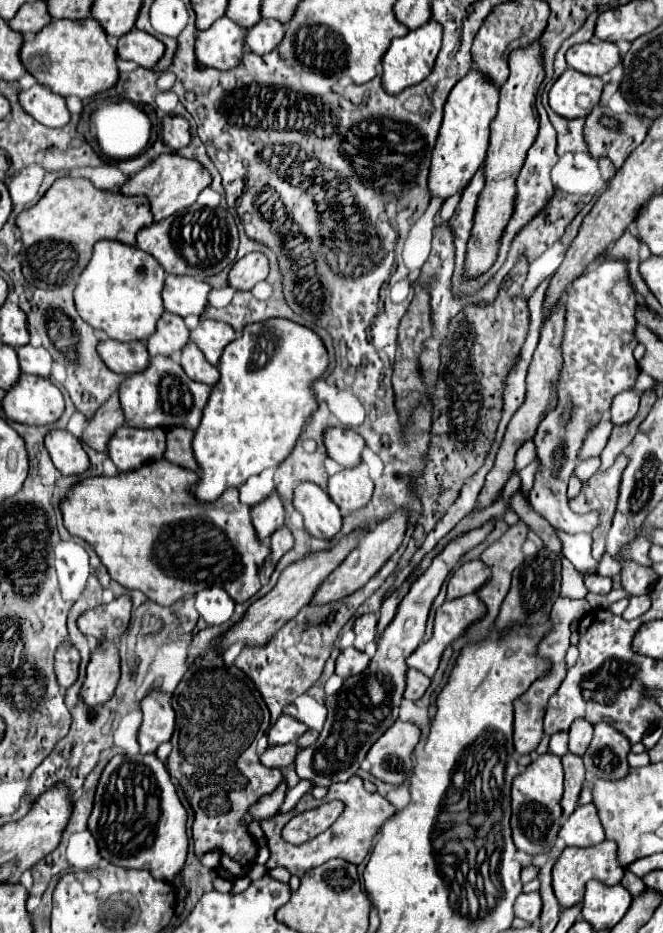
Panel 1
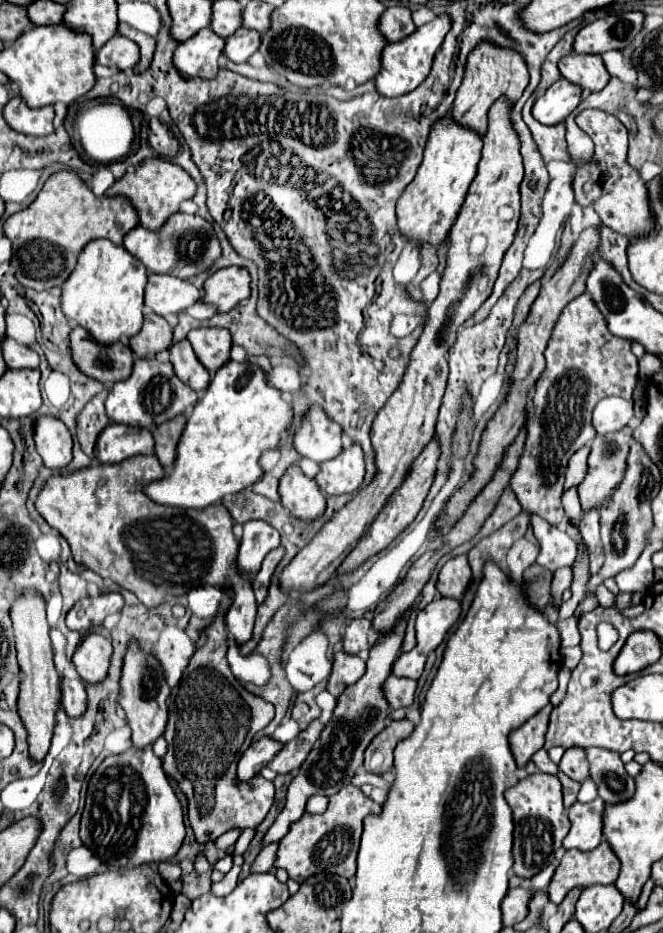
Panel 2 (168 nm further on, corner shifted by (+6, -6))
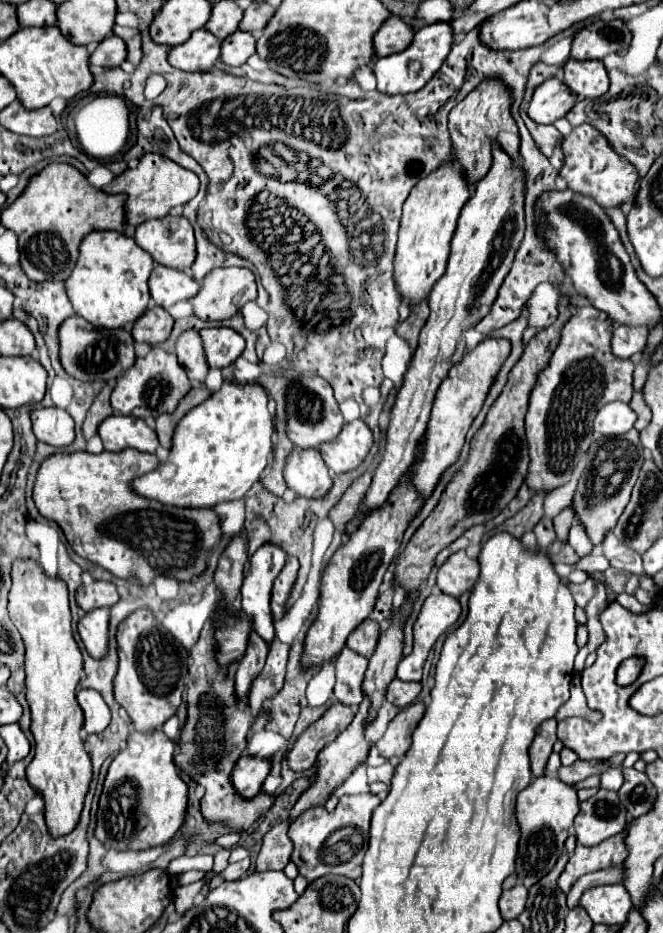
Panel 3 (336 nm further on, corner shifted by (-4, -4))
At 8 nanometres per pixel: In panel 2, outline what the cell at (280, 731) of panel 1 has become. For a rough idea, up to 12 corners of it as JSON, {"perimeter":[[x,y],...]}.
{"perimeter":[[263,736],[237,764],[239,780],[249,780],[283,748]]}

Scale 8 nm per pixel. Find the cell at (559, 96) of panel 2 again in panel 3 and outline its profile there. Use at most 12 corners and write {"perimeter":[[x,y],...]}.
{"perimeter":[[559,78],[535,88],[527,114],[553,124],[575,106],[577,96]]}

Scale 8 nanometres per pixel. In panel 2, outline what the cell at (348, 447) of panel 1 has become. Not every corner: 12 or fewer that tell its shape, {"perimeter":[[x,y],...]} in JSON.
{"perimeter":[[311,406],[295,432],[301,456],[317,464],[343,450],[341,426]]}

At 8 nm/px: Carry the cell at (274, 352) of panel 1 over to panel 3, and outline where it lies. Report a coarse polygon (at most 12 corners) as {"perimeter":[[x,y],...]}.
{"perimeter":[[225,382],[131,488],[181,508],[239,500],[273,450],[259,384]]}

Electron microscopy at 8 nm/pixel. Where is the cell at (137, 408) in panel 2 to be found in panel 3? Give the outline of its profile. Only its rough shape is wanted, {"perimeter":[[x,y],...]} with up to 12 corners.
{"perimeter":[[151,348],[119,376],[115,414],[169,414],[191,382],[175,354]]}

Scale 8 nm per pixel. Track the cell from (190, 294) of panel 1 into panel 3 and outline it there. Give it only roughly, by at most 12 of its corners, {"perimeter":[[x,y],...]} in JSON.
{"perimeter":[[155,266],[149,292],[169,308],[199,292],[183,270]]}

